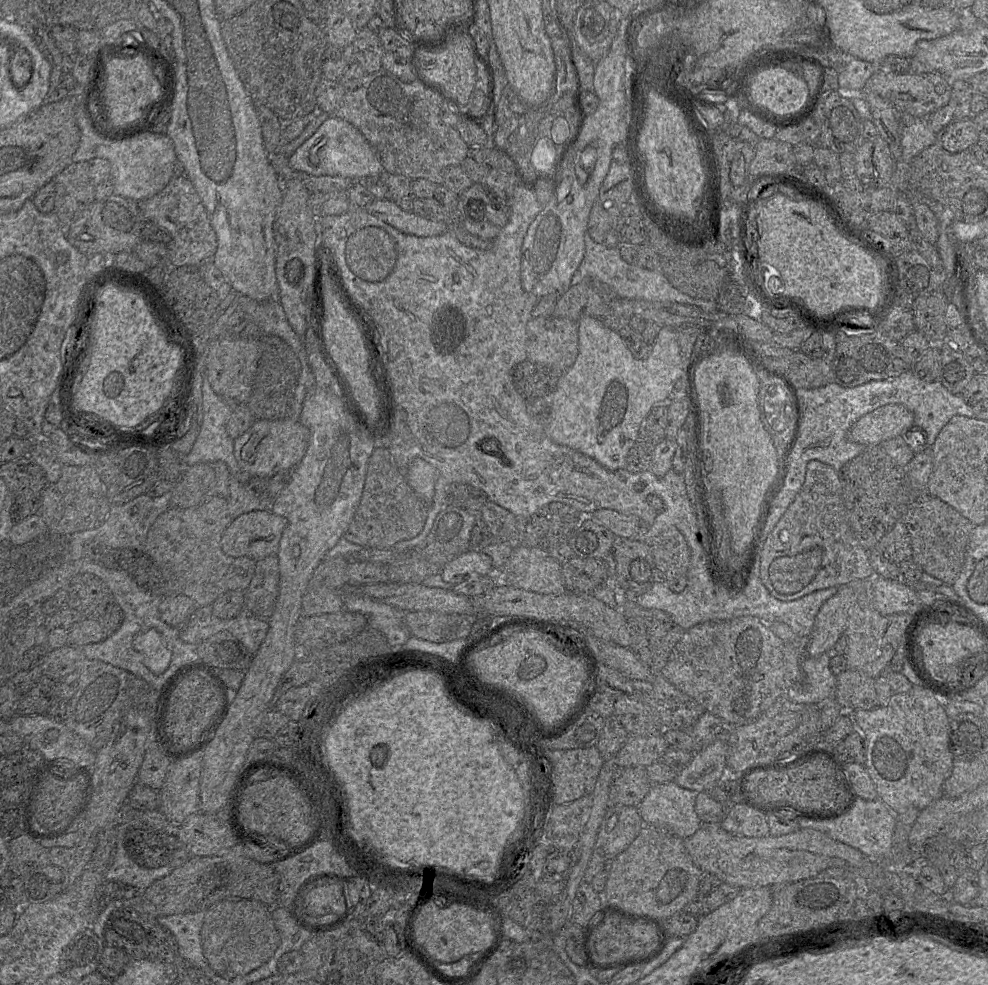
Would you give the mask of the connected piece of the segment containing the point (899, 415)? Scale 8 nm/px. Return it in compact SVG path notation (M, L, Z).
M888 404L861 417L848 431L849 440L879 446L914 426L914 415L901 404Z

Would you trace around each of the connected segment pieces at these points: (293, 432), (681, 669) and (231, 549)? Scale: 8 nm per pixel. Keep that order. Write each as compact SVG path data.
M257 419L245 433L234 439L234 455L240 468L252 476L271 478L281 471L292 471L305 455L309 441L309 429L299 420Z
M755 616L706 621L685 630L660 674L727 725L748 724L786 695L783 643Z
M271 510L243 513L223 532L221 549L228 556L249 557L255 561L276 555L286 525L286 518Z

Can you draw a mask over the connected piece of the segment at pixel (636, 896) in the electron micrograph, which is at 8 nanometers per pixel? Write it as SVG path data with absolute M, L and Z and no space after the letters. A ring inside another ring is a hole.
M644 825L631 844L612 860L612 868L601 895L605 902L617 904L629 912L648 914L667 920L683 911L699 894L702 875L702 870L695 865L687 852L683 838L655 826Z

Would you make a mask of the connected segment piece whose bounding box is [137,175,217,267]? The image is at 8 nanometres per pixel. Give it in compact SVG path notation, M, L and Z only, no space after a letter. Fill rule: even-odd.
M186 175L174 176L161 192L145 201L137 202L141 202L140 210L144 220L154 222L171 235L171 241L166 245L170 266L199 267L213 262L217 250L216 234L198 193Z

